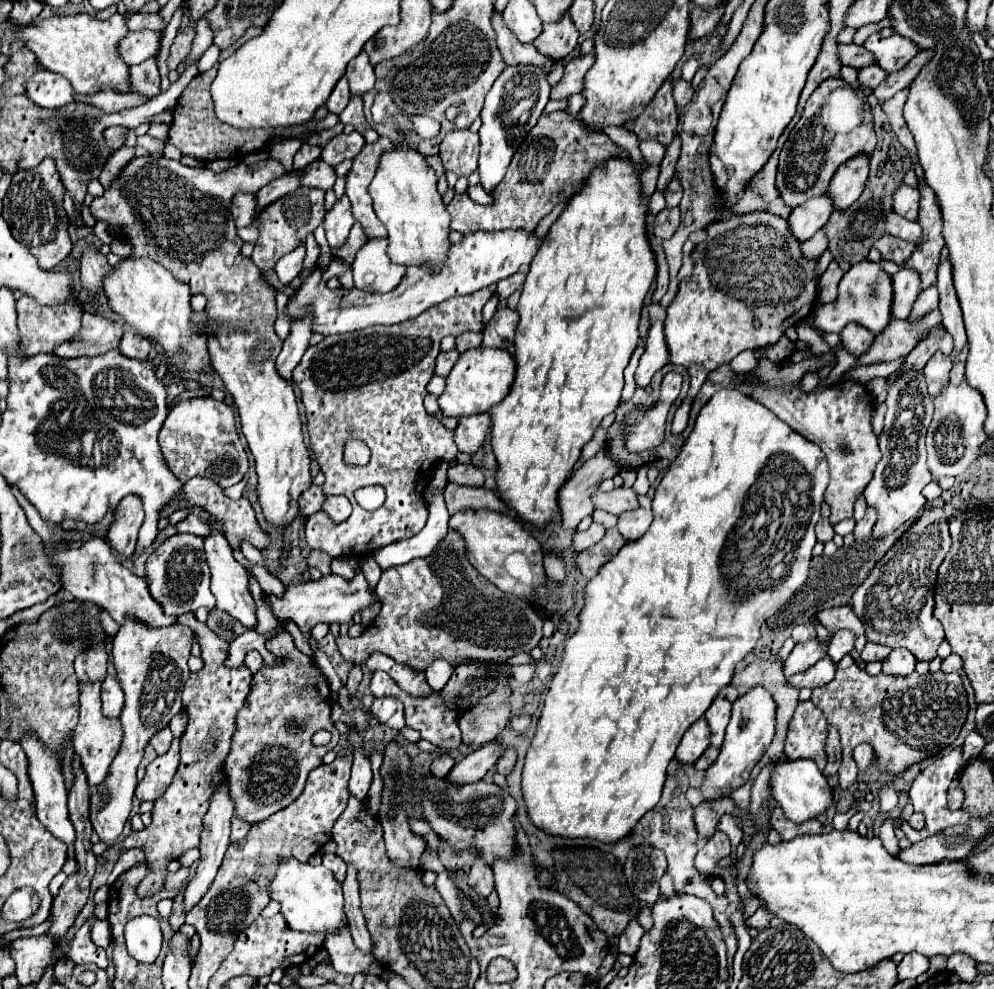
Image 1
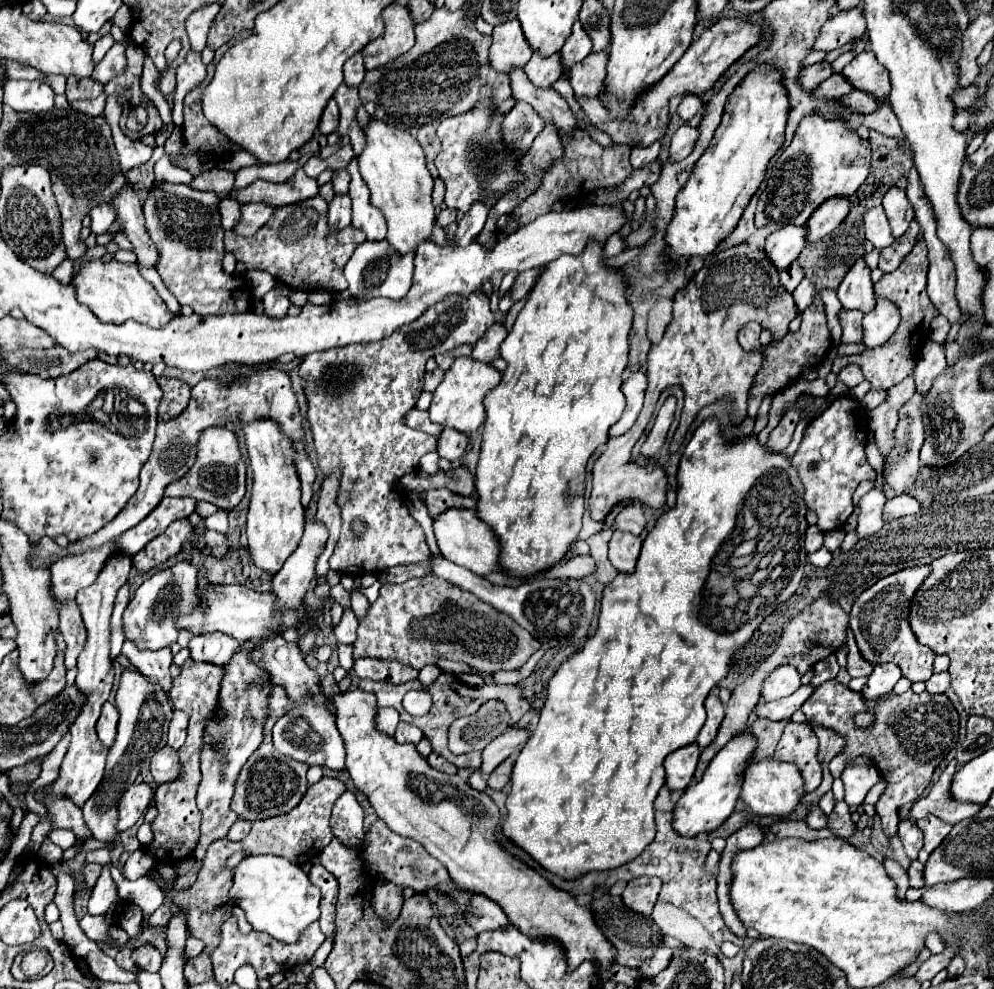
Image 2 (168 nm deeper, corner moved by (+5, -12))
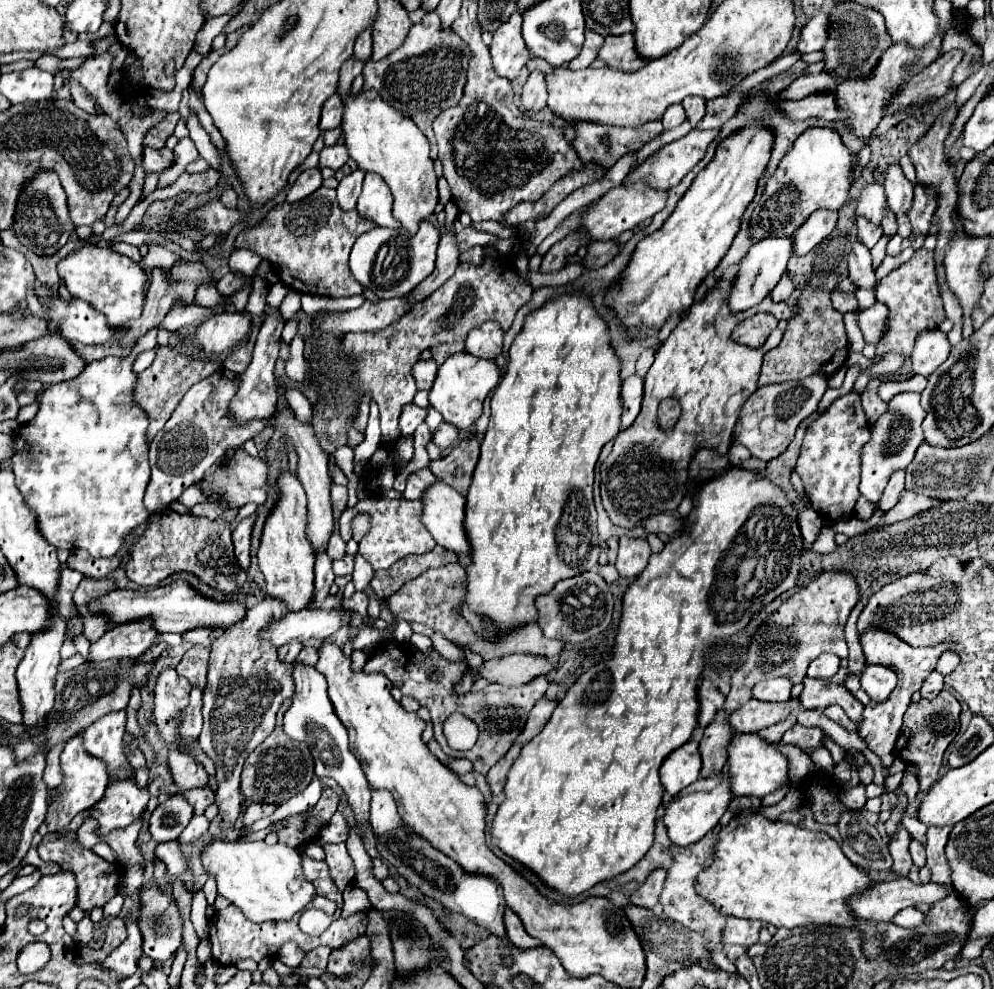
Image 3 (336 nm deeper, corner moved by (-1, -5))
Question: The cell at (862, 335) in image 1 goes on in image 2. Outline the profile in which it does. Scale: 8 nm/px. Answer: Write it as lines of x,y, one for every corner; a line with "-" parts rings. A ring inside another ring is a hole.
842,310
840,312
842,324
842,344
862,342
862,314
856,310

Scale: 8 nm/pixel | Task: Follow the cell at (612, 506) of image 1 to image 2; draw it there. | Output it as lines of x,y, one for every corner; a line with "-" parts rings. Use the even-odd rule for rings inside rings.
630,504
624,506
622,512
616,516
616,528
618,530
626,530
632,534
642,534
644,526
646,526
646,518
644,518
644,510
640,504

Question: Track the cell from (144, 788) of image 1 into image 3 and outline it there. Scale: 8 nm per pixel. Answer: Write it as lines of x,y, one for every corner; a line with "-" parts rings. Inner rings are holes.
132,779
116,781
106,787
104,797
88,809
88,817
98,821
98,835
108,835
112,829
126,827
134,823
146,803
148,803
148,789
138,789

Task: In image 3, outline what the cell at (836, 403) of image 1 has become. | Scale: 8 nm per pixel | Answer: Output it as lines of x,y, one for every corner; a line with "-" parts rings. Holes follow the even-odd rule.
856,391
838,397
816,421
806,429
796,473
800,475
806,495
812,501
812,509
822,517
836,521
848,521
854,505
860,497
860,449
870,439
870,423
862,409
862,399

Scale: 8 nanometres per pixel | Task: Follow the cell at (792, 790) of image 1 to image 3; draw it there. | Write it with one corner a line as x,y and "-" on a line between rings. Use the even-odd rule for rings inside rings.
734,733
730,737
730,743
726,745
726,759
732,795
752,795
762,799
768,793
780,789
784,783
788,783
786,759
772,743
766,743
756,733

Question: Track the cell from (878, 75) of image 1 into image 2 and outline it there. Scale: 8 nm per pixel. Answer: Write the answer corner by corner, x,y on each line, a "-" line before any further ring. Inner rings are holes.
832,74
828,80
824,80
816,90
814,96
818,98
842,98
848,96
852,92
852,86
848,86
848,80
842,74

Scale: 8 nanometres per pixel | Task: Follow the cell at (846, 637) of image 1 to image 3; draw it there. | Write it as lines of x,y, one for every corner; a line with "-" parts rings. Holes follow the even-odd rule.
820,655
818,659
814,659
808,667
808,677
816,677
816,679
830,679
840,667
840,659
836,655

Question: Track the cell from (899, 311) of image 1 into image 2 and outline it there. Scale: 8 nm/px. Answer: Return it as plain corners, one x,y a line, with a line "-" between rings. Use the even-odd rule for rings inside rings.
878,298
876,308
868,314
864,314
864,344
868,348
876,348
880,344
886,344
892,334
896,332
900,322
900,312
888,298

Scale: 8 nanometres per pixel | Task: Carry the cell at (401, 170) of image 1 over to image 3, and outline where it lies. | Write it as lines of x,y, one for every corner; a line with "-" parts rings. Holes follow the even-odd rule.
362,89
358,97
352,97
352,93
342,95
342,105
344,113
340,129
348,155
358,163
358,167
378,173
386,181
394,197
392,215
404,229
408,229
410,235
414,235
420,221
428,219
438,203
438,177
430,159
428,139
412,123
412,119
406,119
400,111
394,111
394,107
382,101
376,91

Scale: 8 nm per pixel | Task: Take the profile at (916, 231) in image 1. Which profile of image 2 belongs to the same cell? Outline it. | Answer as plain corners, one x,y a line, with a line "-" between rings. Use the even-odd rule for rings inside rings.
876,206
866,212
864,230
866,230
866,240
870,240
876,250
892,246
892,242
896,240
892,236
892,230
890,230
890,224
882,206

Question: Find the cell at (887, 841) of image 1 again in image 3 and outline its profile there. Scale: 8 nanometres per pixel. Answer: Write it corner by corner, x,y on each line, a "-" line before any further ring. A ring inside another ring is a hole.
910,907
910,909
899,911
892,921
900,927
918,927
922,923
922,919
924,919
924,913
918,911
916,907

